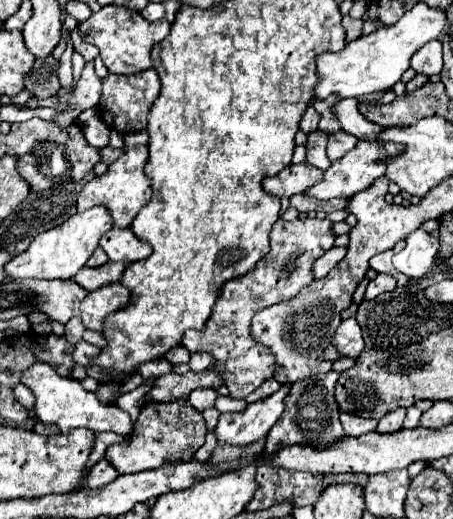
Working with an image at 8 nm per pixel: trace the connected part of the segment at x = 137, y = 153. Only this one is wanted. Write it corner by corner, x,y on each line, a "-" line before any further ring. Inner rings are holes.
138,145
138,147
124,147
124,155
116,159
108,171
100,177
94,177
84,185
84,189
78,195
78,211
86,211
96,205
108,207
110,215
114,217
114,227
130,227
132,219
140,211
142,205
146,205
152,199
152,189
150,189
150,179
144,175
144,165
148,161
148,147

